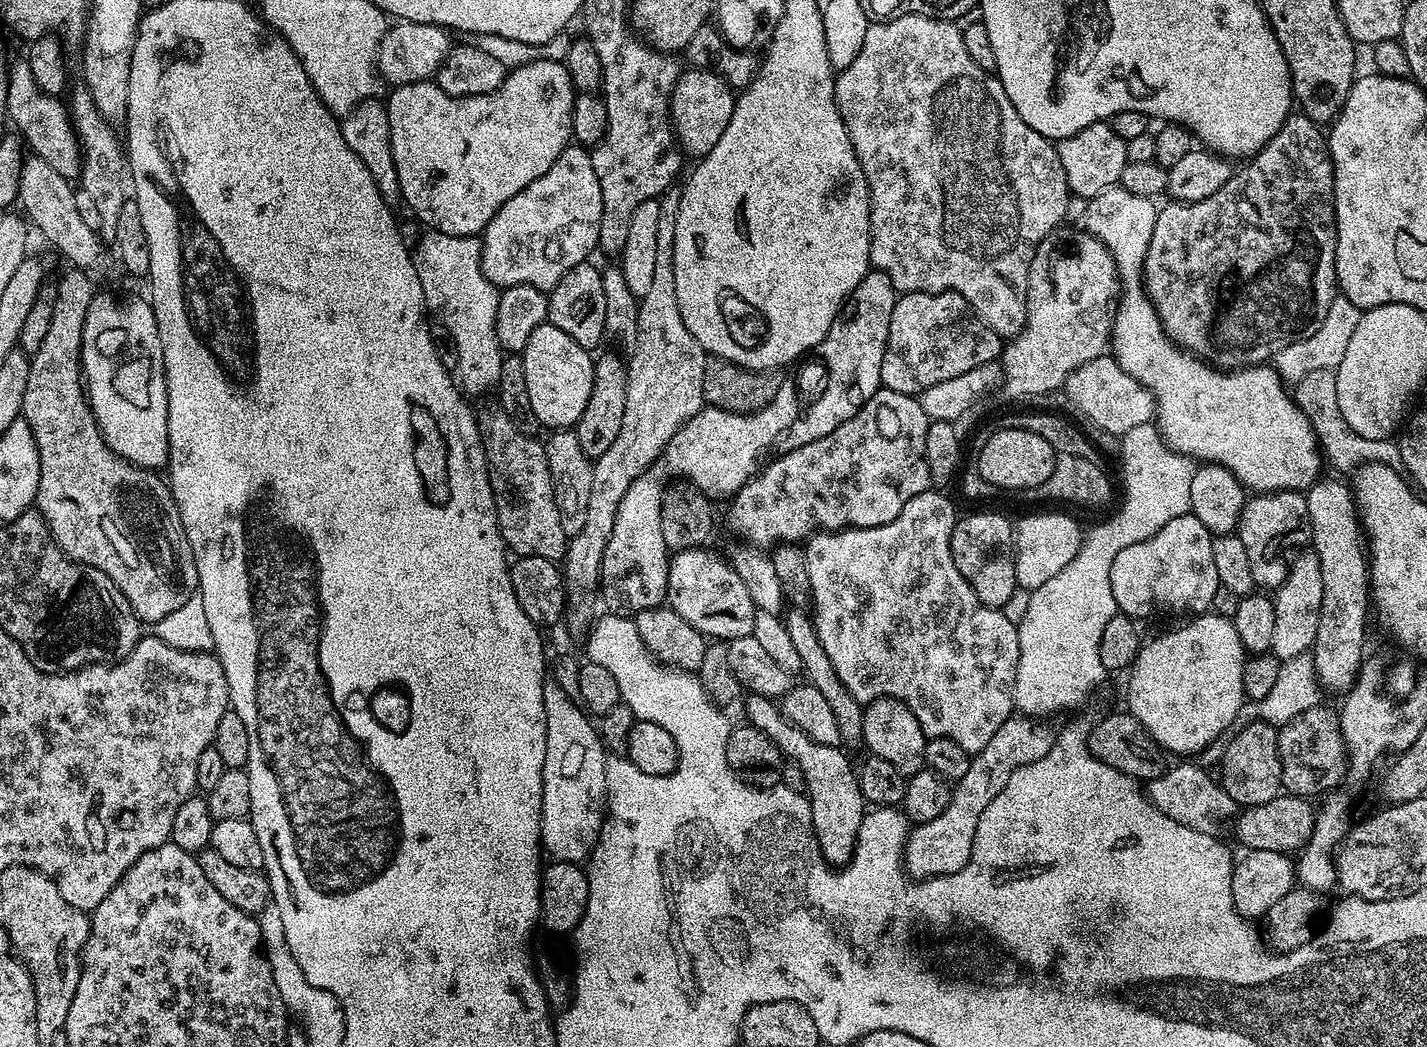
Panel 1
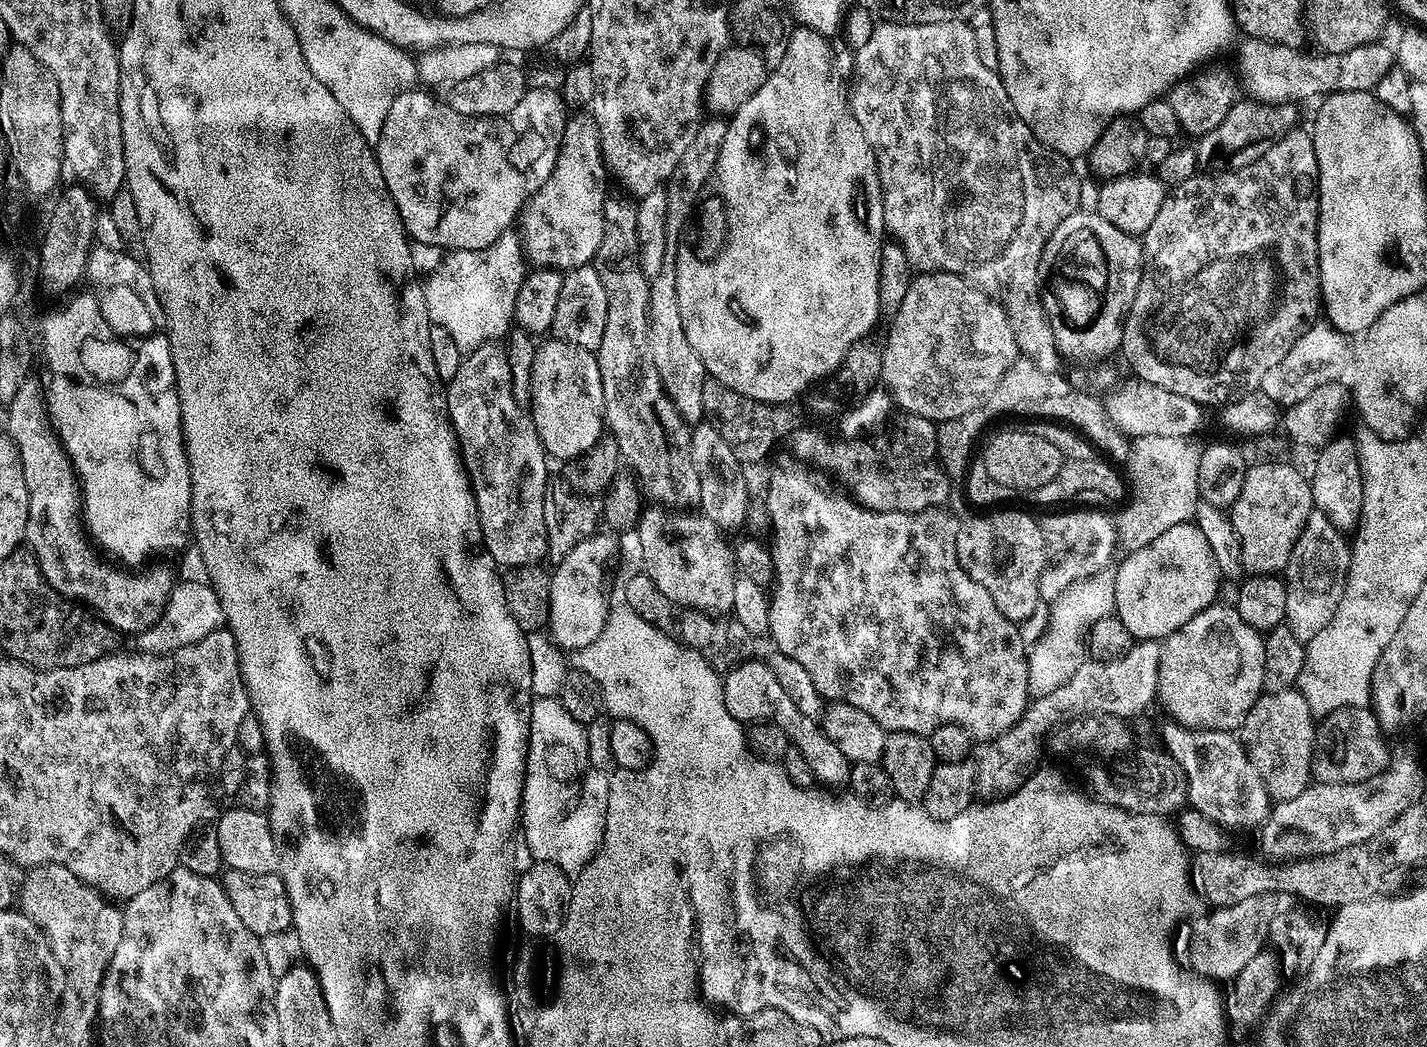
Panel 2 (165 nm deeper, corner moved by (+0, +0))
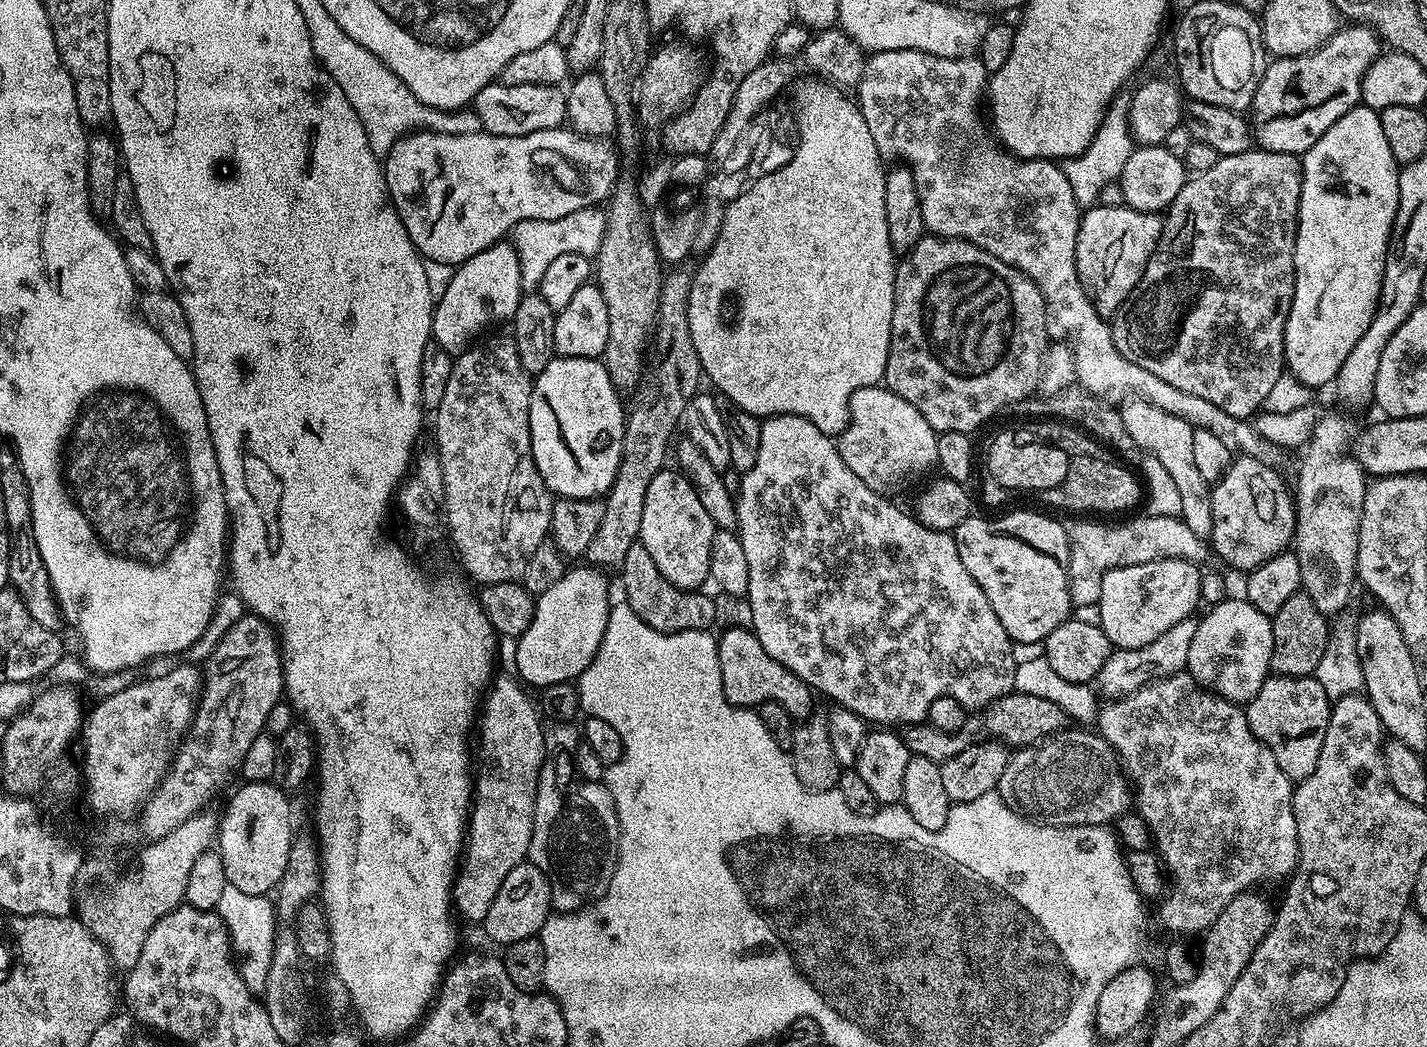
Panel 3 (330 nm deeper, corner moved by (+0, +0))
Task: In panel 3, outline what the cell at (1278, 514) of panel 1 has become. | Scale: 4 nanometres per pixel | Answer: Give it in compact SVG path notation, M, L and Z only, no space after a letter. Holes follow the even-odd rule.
M1237 455L1232 465L1226 470L1222 479L1217 480L1212 488L1212 509L1214 510L1214 526L1210 537L1210 548L1216 552L1232 568L1241 574L1253 572L1262 562L1270 562L1270 558L1285 551L1293 543L1296 534L1296 506L1293 493L1284 485L1282 477L1271 464L1263 464L1253 456Z

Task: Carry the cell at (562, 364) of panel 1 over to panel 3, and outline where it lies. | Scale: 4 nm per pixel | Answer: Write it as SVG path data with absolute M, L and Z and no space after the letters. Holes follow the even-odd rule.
M556 356L535 376L530 398L530 438L534 462L549 492L592 500L610 490L624 449L626 407L610 382L603 359Z

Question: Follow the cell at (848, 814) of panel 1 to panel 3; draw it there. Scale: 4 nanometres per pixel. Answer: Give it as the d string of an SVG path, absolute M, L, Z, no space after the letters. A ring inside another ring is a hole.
M724 628L721 633L718 636L716 649L722 670L722 690L725 700L735 704L737 708L750 709L755 709L768 700L778 702L778 706L782 706L786 710L786 714L790 714L793 721L796 722L803 722L813 715L813 688L806 682L802 682L802 678L798 678L798 674L794 674L789 668L782 666L782 662L774 662L774 658L770 658L770 654L766 654L766 650L762 650L762 642L758 642L755 632L746 628Z

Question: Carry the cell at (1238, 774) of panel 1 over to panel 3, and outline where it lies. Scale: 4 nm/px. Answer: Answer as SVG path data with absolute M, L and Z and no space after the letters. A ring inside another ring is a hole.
M1269 675L1268 679L1260 681L1258 694L1248 701L1246 711L1250 730L1270 750L1270 754L1274 754L1278 766L1282 766L1282 774L1286 774L1289 780L1299 782L1314 774L1314 766L1318 766L1318 754L1322 754L1322 742L1326 742L1326 726L1330 722L1332 705L1333 701L1328 699L1326 690L1322 690L1315 675Z

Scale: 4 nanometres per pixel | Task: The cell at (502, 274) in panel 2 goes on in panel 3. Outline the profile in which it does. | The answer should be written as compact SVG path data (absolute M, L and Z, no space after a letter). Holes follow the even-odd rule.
M591 207L574 210L574 214L566 214L566 218L518 222L518 226L511 233L510 243L518 254L521 289L528 294L535 293L542 282L542 274L546 274L550 262L554 262L558 254L582 254L589 258L595 257L596 251L602 246L605 219L603 211Z

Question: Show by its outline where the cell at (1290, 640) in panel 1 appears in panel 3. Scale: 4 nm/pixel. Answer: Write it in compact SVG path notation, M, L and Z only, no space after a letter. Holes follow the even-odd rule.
M1321 415L1310 430L1300 473L1294 484L1296 534L1294 551L1298 558L1300 587L1323 616L1332 618L1348 604L1352 583L1357 583L1358 534L1364 509L1366 473L1360 463L1345 454L1350 444L1348 428L1336 416Z

